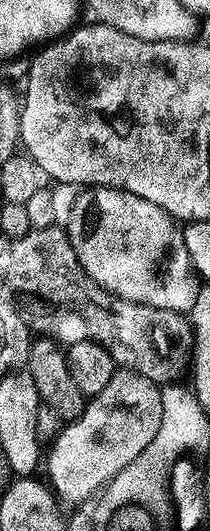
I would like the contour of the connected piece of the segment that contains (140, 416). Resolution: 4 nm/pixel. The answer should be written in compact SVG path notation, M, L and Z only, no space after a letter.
M117 368L110 383L107 383L106 389L85 404L80 418L67 422L52 438L51 448L56 449L52 449L48 453L49 478L47 477L47 480L51 482L50 488L53 494L58 495L61 502L70 500L72 493L74 496L84 499L92 496L95 498L117 473L126 468L135 457L142 455L142 451L146 451L146 443L150 443L150 439L154 439L161 419L162 399L160 389L154 382L147 381L145 377L130 369Z

